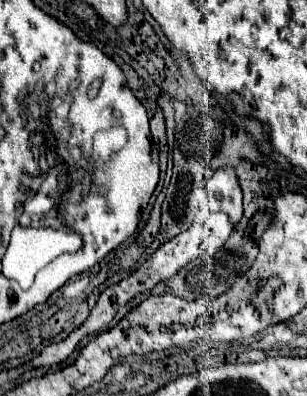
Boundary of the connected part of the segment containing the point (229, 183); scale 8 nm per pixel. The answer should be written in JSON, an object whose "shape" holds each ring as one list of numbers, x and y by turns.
{"shape":[[217,167,205,183,207,187,207,205,211,211,223,211,231,217,231,223,237,223,243,215,241,205,241,187,235,169]]}

